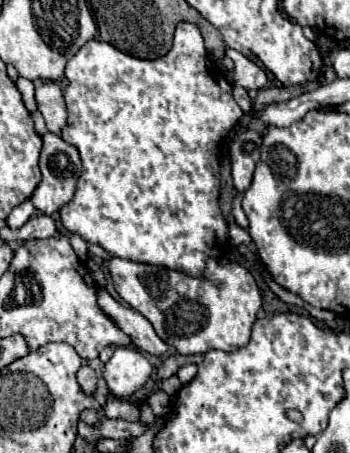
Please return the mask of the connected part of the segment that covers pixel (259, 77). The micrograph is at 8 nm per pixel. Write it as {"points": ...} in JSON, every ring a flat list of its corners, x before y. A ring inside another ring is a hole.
{"points":[[227,49,227,57,233,59,235,63,235,69,229,73,229,79,233,85,239,85,239,87,245,87,245,89,263,89,267,85,267,73,265,69,261,69,255,61,251,61,249,57,241,55,239,51,235,49]]}

